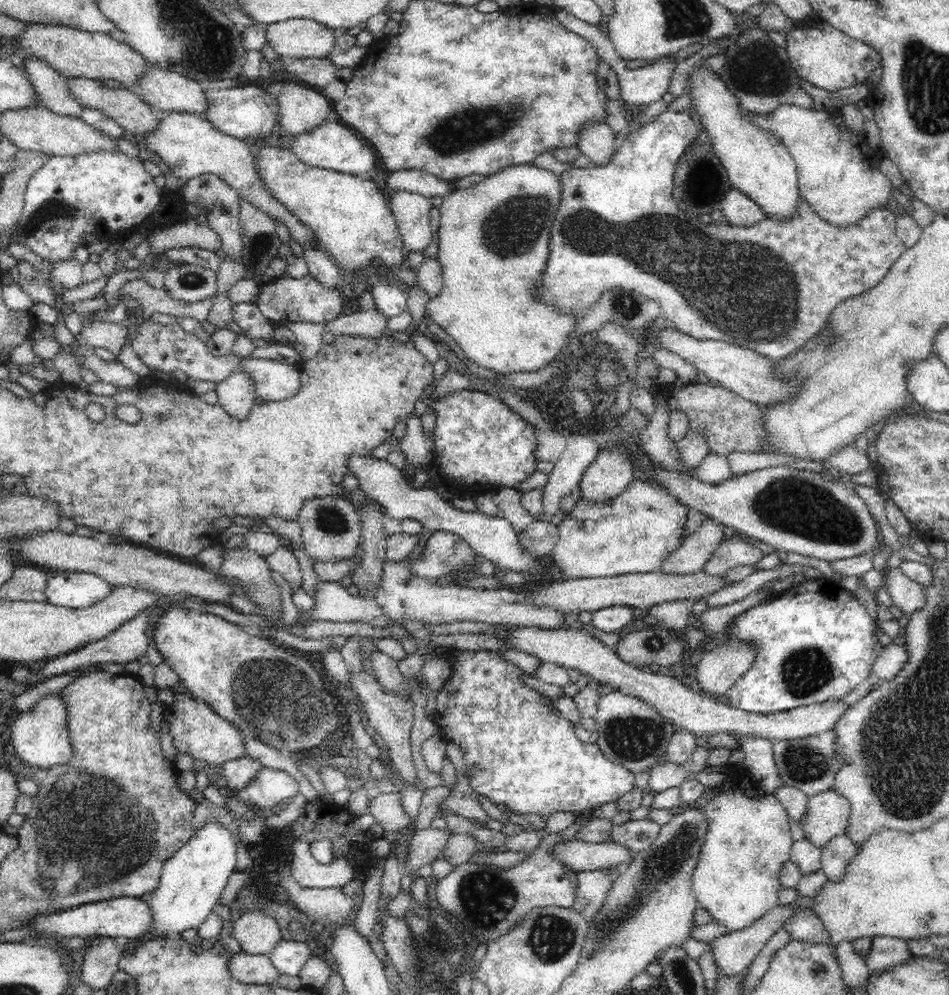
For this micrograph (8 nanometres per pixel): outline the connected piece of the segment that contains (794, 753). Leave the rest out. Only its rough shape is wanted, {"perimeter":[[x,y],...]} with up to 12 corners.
{"perimeter":[[833,729],[771,744],[784,786],[831,790],[843,765]]}

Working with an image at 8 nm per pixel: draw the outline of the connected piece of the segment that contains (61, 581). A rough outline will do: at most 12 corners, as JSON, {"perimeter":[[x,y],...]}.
{"perimeter":[[60,571],[48,579],[47,602],[80,610],[114,587],[94,574]]}

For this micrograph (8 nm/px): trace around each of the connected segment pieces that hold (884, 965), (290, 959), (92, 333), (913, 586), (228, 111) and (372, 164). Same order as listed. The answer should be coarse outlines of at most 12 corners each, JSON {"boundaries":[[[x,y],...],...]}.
{"boundaries":[[[872,936],[869,974],[882,974],[912,957],[907,940]],[[281,940],[269,955],[280,976],[299,977],[309,946]],[[85,321],[75,344],[120,358],[126,327]],[[897,569],[886,574],[889,598],[902,616],[922,608],[924,586]],[[206,90],[204,118],[240,140],[278,126],[275,91]],[[336,118],[291,138],[312,168],[372,177],[376,151]]]}

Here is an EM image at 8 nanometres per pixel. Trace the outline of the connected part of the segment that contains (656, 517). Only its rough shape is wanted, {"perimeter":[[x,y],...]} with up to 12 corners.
{"perimeter":[[651,480],[557,524],[563,580],[655,572],[688,512]]}

